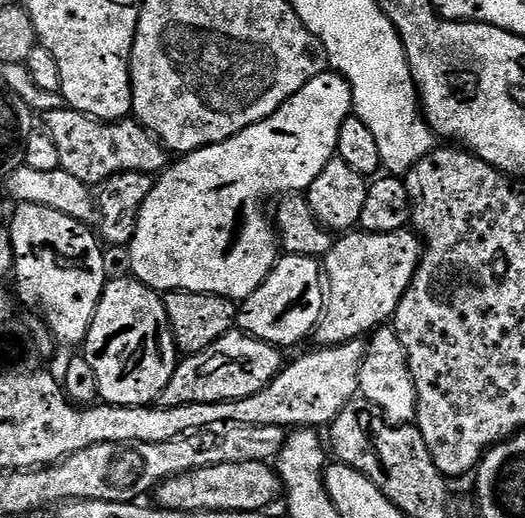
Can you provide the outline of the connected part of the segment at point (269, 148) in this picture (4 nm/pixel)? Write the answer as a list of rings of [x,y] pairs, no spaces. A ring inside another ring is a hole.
[[[322,73],[317,75],[307,85],[303,85],[278,111],[271,113],[263,121],[243,129],[232,135],[230,139],[224,139],[221,143],[212,143],[201,147],[198,151],[191,151],[180,156],[178,163],[170,162],[165,170],[156,176],[151,193],[147,201],[143,201],[143,209],[137,218],[133,239],[127,245],[129,251],[129,263],[133,266],[132,274],[140,283],[146,283],[158,293],[170,291],[194,291],[204,295],[222,295],[225,299],[244,301],[254,295],[264,285],[266,277],[271,273],[279,258],[279,239],[275,234],[274,224],[265,216],[265,202],[268,199],[276,200],[278,197],[292,195],[294,193],[308,192],[309,186],[323,173],[327,166],[337,154],[337,142],[339,141],[339,129],[346,119],[346,112],[341,112],[341,98],[347,95],[347,84],[345,79],[333,73]]]

